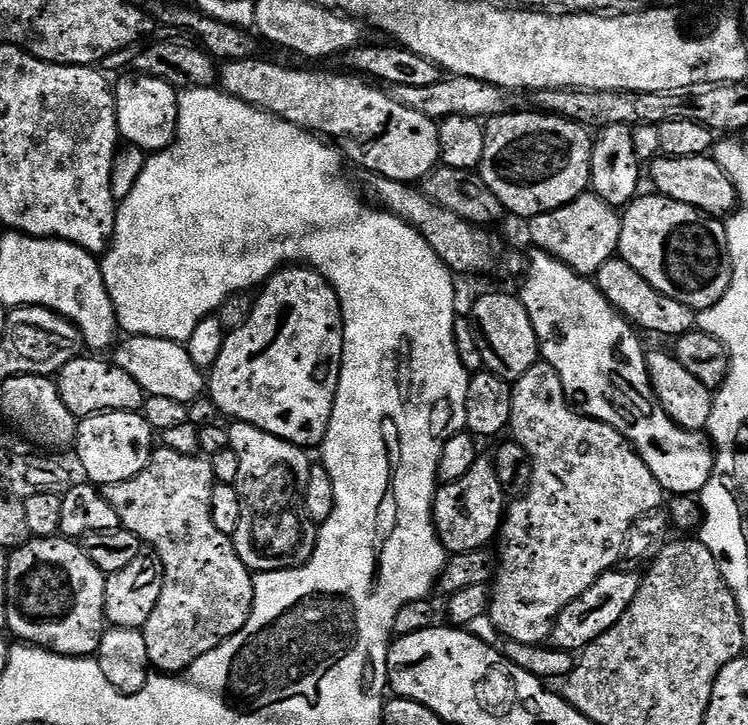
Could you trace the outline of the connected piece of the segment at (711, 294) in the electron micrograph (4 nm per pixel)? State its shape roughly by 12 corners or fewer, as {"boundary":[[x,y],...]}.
{"boundary":[[637,195],[619,259],[654,290],[709,308],[730,286],[728,229]]}

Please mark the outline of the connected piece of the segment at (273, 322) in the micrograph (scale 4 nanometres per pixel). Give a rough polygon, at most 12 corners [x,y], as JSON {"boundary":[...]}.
{"boundary":[[313,268],[268,279],[206,380],[225,417],[312,450],[344,319]]}

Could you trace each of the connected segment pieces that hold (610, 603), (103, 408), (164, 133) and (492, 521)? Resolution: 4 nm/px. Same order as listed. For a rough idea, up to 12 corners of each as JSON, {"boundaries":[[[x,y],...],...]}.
{"boundaries":[[[602,573],[552,623],[573,654],[626,614],[642,576]],[[81,354],[58,373],[66,410],[140,412],[146,394],[111,359]],[[162,78],[115,81],[121,137],[143,152],[176,137],[178,89]],[[495,459],[440,484],[432,522],[449,554],[488,548],[506,497]]]}

